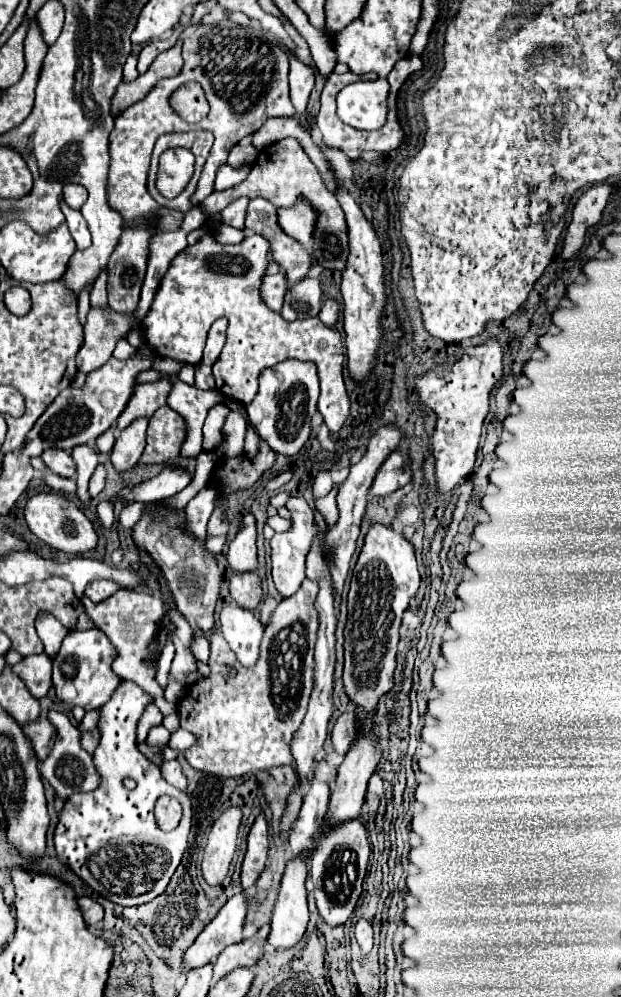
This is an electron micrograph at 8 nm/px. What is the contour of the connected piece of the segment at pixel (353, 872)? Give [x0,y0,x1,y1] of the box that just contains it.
[310,818,370,928]

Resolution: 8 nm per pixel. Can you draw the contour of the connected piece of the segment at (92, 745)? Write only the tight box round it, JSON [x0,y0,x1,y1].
[80,730,100,754]

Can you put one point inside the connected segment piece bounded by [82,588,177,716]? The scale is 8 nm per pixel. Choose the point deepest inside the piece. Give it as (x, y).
(128, 618)

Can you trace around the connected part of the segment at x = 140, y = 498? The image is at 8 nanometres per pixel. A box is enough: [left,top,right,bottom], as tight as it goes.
[120,468,190,502]

